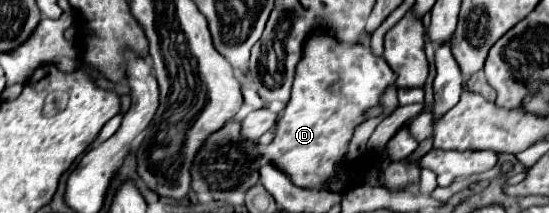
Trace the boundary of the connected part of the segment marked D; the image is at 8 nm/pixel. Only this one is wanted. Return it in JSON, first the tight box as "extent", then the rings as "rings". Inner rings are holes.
{"extent":[260,31,396,191],"rings":[[[312,31],[302,49],[292,95],[278,117],[272,143],[260,149],[260,157],[286,173],[300,189],[318,191],[318,187],[326,187],[334,175],[342,175],[346,187],[358,185],[368,179],[368,163],[372,157],[362,155],[356,161],[348,161],[348,143],[354,129],[368,119],[366,111],[380,105],[386,87],[396,83],[396,73],[384,57],[372,53],[370,45],[342,43],[332,31]]]}

